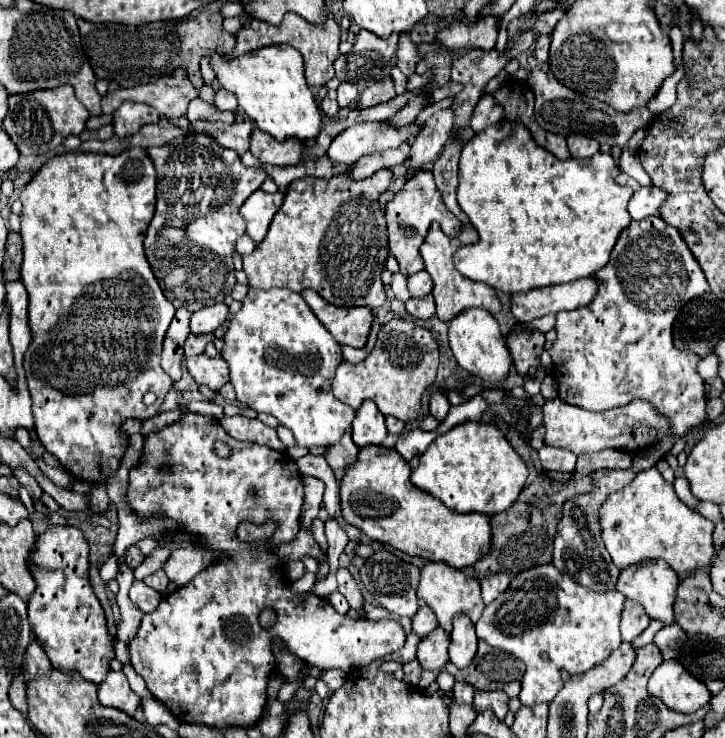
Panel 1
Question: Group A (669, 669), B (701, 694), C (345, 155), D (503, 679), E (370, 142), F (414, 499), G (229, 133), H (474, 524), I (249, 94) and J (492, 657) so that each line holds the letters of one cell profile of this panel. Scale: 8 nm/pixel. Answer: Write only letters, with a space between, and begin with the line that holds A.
A B
C E
D J
F H
G
I

